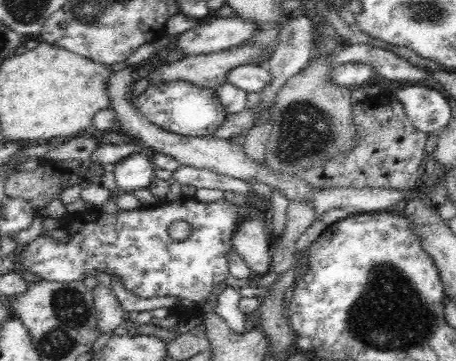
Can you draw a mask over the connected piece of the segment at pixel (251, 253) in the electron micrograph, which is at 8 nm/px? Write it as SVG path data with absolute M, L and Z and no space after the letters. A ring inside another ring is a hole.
M245 213L231 237L232 249L243 258L255 277L268 273L273 264L269 256L269 234L263 224L261 219Z

